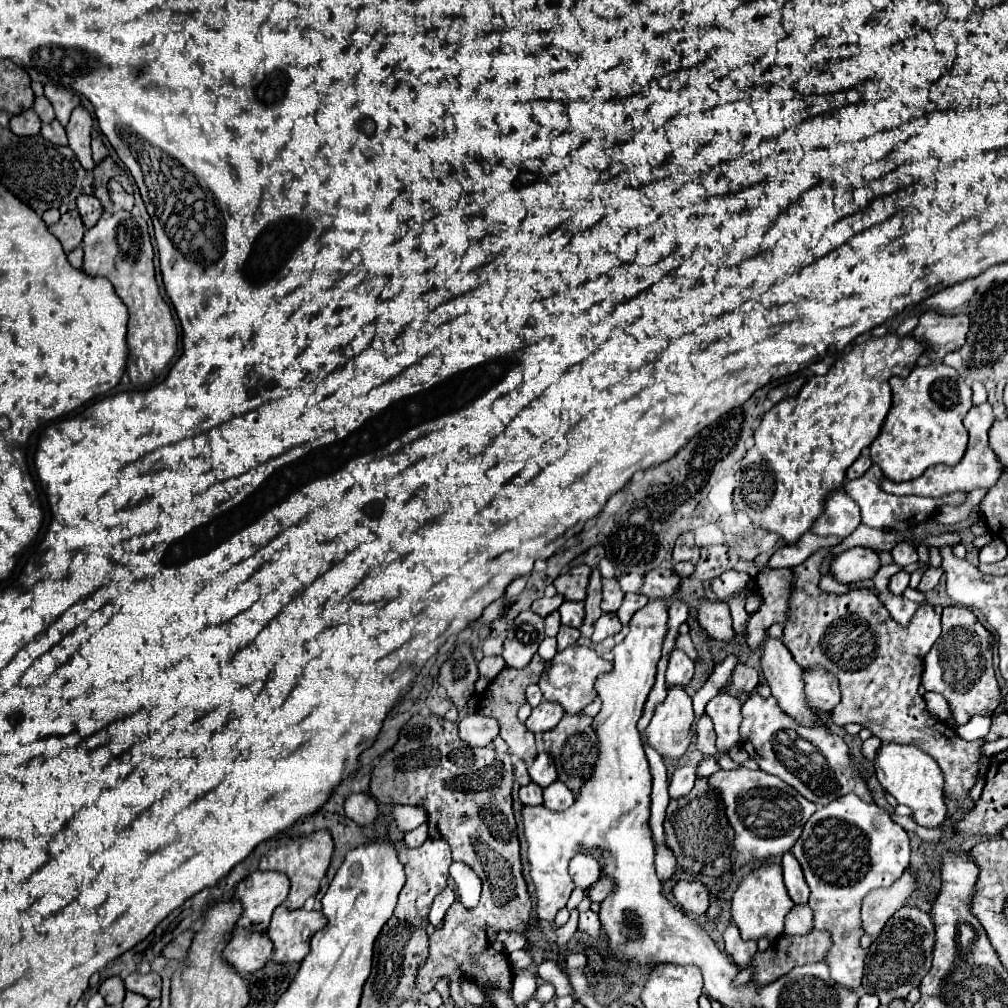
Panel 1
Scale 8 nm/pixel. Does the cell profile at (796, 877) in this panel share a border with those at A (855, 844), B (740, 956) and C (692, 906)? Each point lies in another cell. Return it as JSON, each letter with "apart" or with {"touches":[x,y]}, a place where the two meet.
{"A":{"touches":[803,874]},"B":"apart","C":"apart"}

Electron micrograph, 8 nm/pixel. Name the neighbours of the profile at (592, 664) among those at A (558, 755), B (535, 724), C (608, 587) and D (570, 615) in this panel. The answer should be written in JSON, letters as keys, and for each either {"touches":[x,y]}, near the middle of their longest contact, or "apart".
{"A":{"touches":[573,714]},"B":{"touches":[556,702]},"C":"apart","D":"apart"}

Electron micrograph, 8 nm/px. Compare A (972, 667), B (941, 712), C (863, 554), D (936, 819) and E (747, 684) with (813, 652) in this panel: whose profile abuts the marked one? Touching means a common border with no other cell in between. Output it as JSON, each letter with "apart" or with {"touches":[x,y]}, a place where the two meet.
{"A":{"touches":[931,649]},"B":{"touches":[934,716]},"C":{"touches":[857,546]},"D":{"touches":[927,754]},"E":"apart"}

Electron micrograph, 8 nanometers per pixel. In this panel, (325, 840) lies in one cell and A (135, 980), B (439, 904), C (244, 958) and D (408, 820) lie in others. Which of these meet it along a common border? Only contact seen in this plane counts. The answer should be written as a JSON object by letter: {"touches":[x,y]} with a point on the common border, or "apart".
{"A":"apart","B":"apart","C":"apart","D":"apart"}

